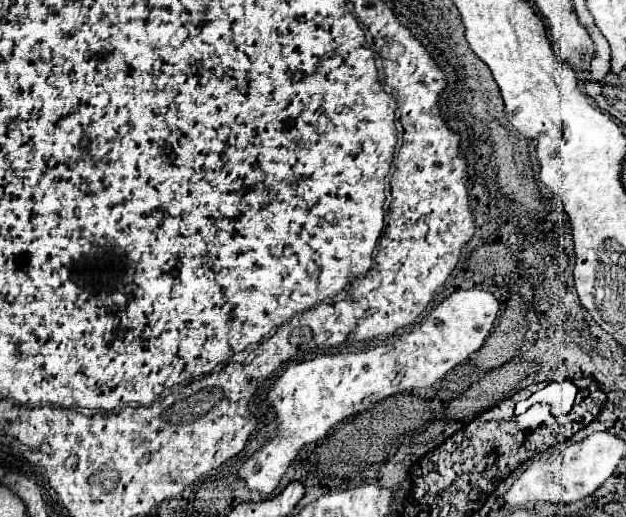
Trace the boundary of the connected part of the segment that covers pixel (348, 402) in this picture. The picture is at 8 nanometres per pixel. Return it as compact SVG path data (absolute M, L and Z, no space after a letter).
M480 288L456 290L428 314L420 328L398 338L394 344L346 354L318 354L312 360L288 366L268 394L278 414L278 432L240 466L240 478L246 480L250 490L272 494L304 444L324 438L338 422L370 410L370 406L388 396L432 386L448 370L480 350L498 310L500 304L490 292Z

